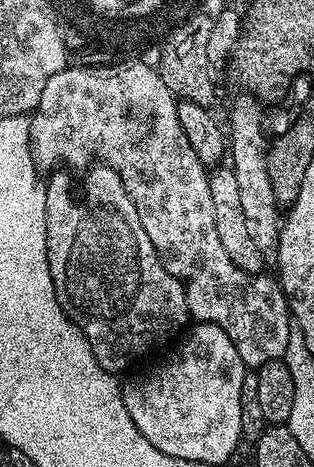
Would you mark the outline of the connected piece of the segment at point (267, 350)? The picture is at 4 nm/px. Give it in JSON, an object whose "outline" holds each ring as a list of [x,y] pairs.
{"outline":[[[119,66],[119,70],[72,68],[71,74],[60,74],[58,78],[51,79],[40,109],[30,115],[31,155],[36,167],[40,171],[51,172],[60,164],[67,168],[86,167],[92,160],[98,160],[113,168],[138,205],[143,227],[149,240],[153,240],[153,248],[157,248],[160,260],[168,272],[182,282],[187,294],[188,315],[195,322],[208,322],[217,324],[217,328],[225,328],[233,343],[234,357],[248,368],[280,361],[285,348],[289,348],[289,332],[293,325],[283,287],[272,275],[270,278],[270,273],[250,274],[229,260],[229,252],[225,252],[221,239],[217,237],[217,223],[213,221],[209,170],[201,164],[197,152],[193,152],[193,144],[189,144],[189,136],[185,136],[185,128],[181,128],[181,120],[177,116],[179,102],[169,88],[162,89],[163,144],[149,144],[149,128],[133,128],[133,122],[129,122],[129,82],[125,82],[125,70],[143,70],[143,66]]]}

